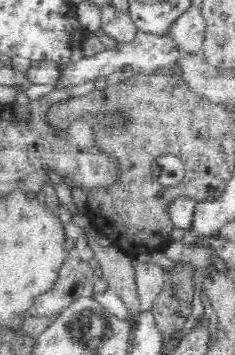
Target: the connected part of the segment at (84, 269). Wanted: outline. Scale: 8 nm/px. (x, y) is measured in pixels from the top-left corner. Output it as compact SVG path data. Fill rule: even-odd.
M74 248L70 249L68 259L62 263L51 291L34 299L32 307L28 310L29 316L34 318L59 315L68 309L72 299L84 298L84 295L93 294L93 279L95 270L76 254Z

